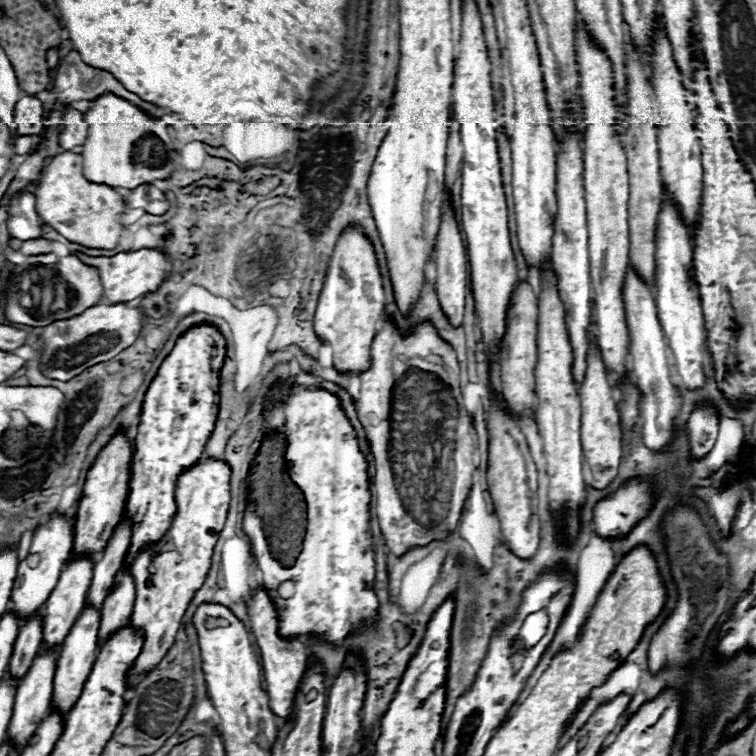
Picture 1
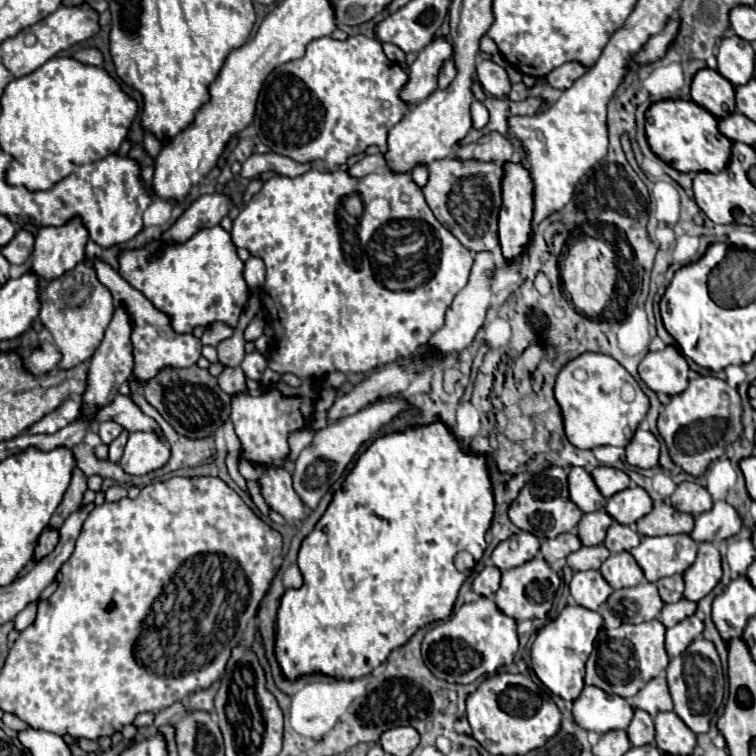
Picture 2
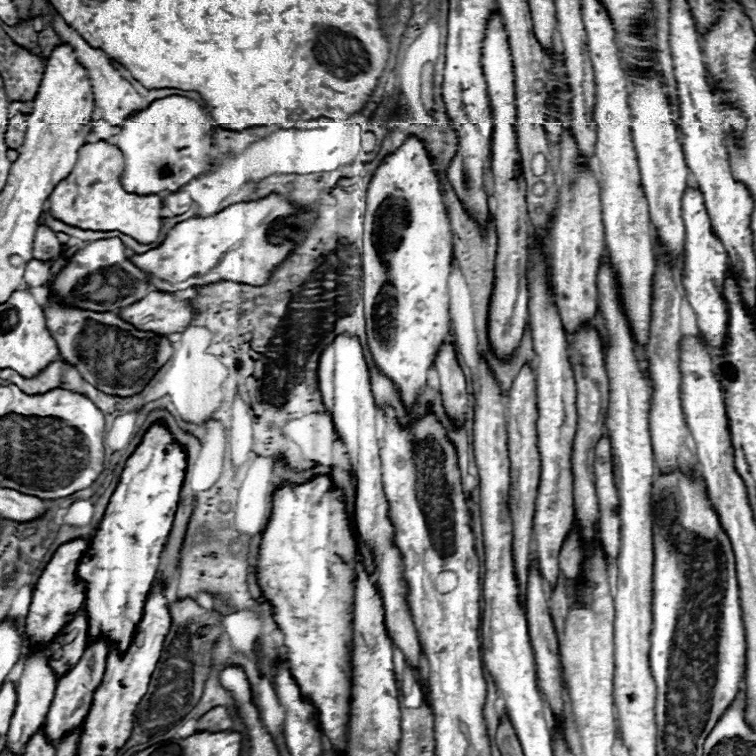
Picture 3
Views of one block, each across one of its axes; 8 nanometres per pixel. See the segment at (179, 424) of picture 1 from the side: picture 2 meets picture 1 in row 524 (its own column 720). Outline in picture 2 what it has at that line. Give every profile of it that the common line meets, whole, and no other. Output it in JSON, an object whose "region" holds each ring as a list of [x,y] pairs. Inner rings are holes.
{"region":[[[660,100],[646,110],[646,138],[652,152],[680,172],[720,172],[730,160],[732,142],[718,130],[716,118],[692,100]]]}

